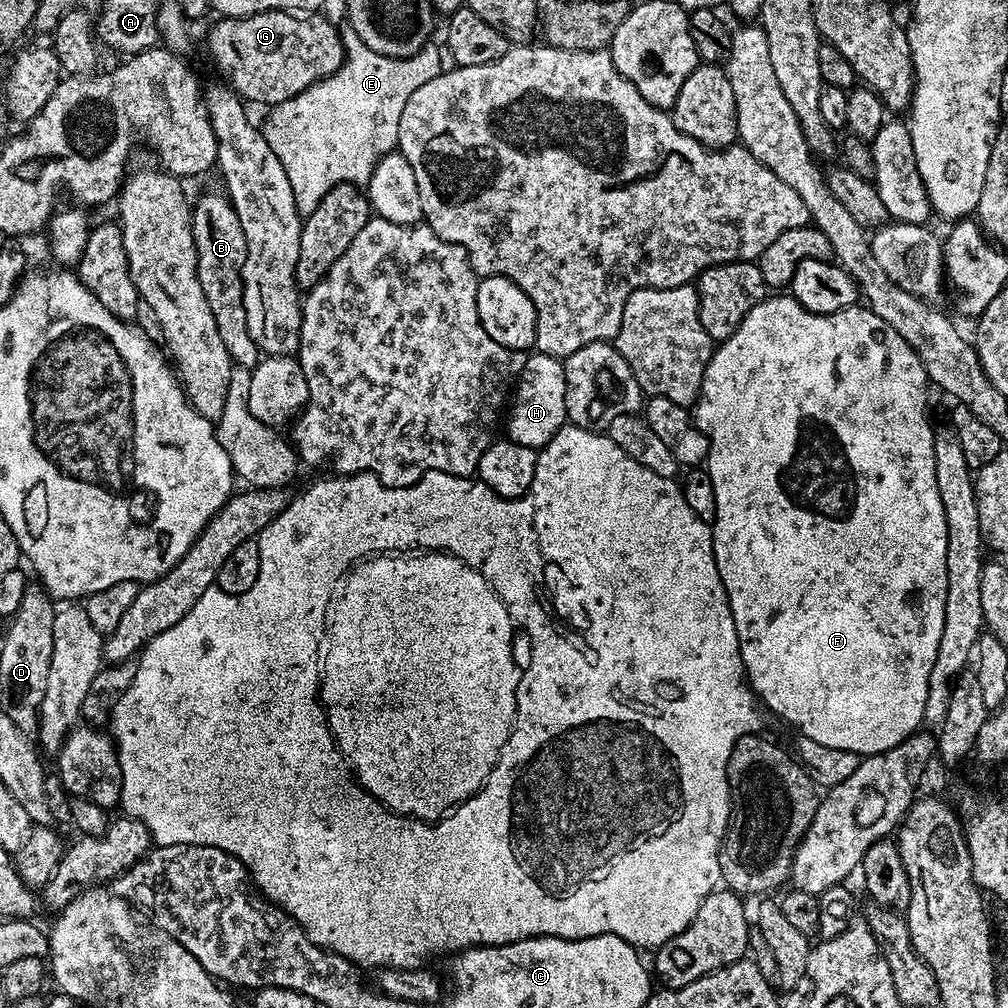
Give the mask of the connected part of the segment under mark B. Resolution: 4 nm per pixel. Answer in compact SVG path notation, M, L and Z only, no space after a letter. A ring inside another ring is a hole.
M216 192L195 201L192 229L198 258L198 282L202 282L202 294L206 294L206 302L210 302L210 314L214 314L218 334L226 346L226 354L230 354L233 365L253 369L260 363L262 353L250 336L250 326L246 326L242 266L248 251L246 234L242 234L242 222L232 208L232 201L227 195L220 193L219 196Z

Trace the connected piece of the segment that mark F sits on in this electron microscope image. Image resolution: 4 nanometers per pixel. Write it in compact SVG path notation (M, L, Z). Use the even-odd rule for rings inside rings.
M772 294L772 295L769 295L769 296L768 296L768 297L767 297L767 299L765 299L765 301L764 301L764 303L762 303L762 304L759 304L759 305L758 305L758 306L754 306L754 310L750 310L750 314L746 314L746 318L742 318L742 322L741 322L741 323L740 323L740 325L739 325L739 326L738 326L738 330L734 330L734 334L730 334L730 338L726 338L726 339L725 339L725 340L721 340L721 341L719 341L719 344L718 344L718 347L717 347L717 348L716 348L716 349L715 349L715 351L713 351L713 353L712 353L712 357L711 357L711 358L710 358L710 362L709 362L709 363L708 363L708 365L707 365L707 366L706 366L706 374L705 374L705 375L704 375L704 377L703 377L703 378L702 378L702 386L701 386L701 387L700 387L700 397L698 397L698 398L697 398L697 400L696 400L696 402L695 402L695 405L694 405L694 419L695 419L695 421L696 421L696 425L697 425L697 426L699 426L699 428L701 428L701 430L702 430L702 431L703 431L703 432L704 432L704 433L705 433L705 434L706 434L706 435L707 435L707 436L708 436L708 458L707 458L707 461L706 461L706 467L707 467L707 469L708 469L708 473L709 473L709 474L710 474L710 478L711 478L711 479L712 479L712 481L713 481L713 482L714 482L714 502L715 502L715 503L716 503L716 518L715 518L715 520L713 520L713 521L712 521L712 523L711 523L711 525L710 525L710 527L711 527L711 530L712 530L712 549L713 549L713 550L714 550L714 562L715 562L715 563L716 563L716 565L717 565L717 566L718 566L718 574L719 574L719 575L720 575L720 581L721 581L721 582L722 582L722 586L723 586L723 587L724 587L724 595L725 595L725 597L726 597L726 599L727 599L727 601L728 601L728 605L729 605L729 606L730 606L730 610L731 610L731 611L732 611L732 617L733 617L733 618L734 618L734 626L735 626L735 627L736 627L736 633L737 633L737 634L738 634L738 638L739 638L739 639L740 639L740 653L741 653L741 654L742 654L742 662L743 662L743 663L744 663L744 674L745 674L745 677L746 677L746 680L747 680L747 683L748 683L748 684L749 684L749 685L750 685L750 687L751 687L751 689L752 689L752 691L753 691L753 693L755 693L755 695L756 695L756 696L757 696L757 697L758 697L758 700L759 700L759 696L760 696L760 700L761 700L761 702L762 702L762 703L764 703L764 704L765 704L765 706L766 706L766 707L768 707L768 708L769 708L769 710L770 710L770 711L772 711L772 712L774 712L774 713L775 713L775 714L776 714L776 715L778 715L778 716L781 716L781 718L782 718L782 719L784 719L784 720L785 720L785 722L786 722L786 723L788 723L788 724L793 724L793 726L794 726L794 727L796 727L796 728L797 728L797 729L796 729L796 730L795 730L795 731L796 731L796 732L797 732L797 733L799 733L799 735L802 735L802 736L805 736L805 737L806 737L806 738L814 738L814 742L822 742L822 746L834 746L834 750L850 750L850 751L851 751L851 752L857 752L857 753L858 753L858 755L859 755L859 756L860 756L860 757L861 757L861 758L863 758L863 757L866 757L866 756L872 756L872 755L874 755L874 753L876 753L876 752L885 752L885 751L886 751L886 750L890 750L890 749L891 749L891 748L893 748L893 747L894 747L894 746L898 746L898 745L899 745L899 744L900 744L900 743L902 743L902 742L903 742L903 741L904 741L904 740L905 740L905 738L907 738L907 736L911 736L911 735L913 735L913 733L915 733L915 732L916 732L916 731L917 731L917 729L919 729L919 728L916 728L916 727L918 727L918 726L919 726L919 727L921 727L921 725L923 725L923 724L924 724L924 697L925 697L925 695L926 695L926 689L927 689L927 687L928 687L928 683L929 683L929 682L930 682L930 670L934 670L934 658L938 658L938 642L939 642L939 641L940 641L940 631L941 631L941 630L942 630L942 626L943 626L943 625L944 625L944 619L945 619L945 618L946 618L946 514L945 514L945 513L944 513L944 511L943 511L943 510L942 510L942 498L941 498L941 497L940 497L940 495L938 495L938 482L937 482L937 481L936 481L936 480L933 480L933 479L932 479L932 466L933 466L933 462L932 462L932 437L933 437L933 435L934 435L934 428L933 428L933 425L931 425L931 426L930 426L930 425L928 425L928 424L924 424L924 384L925 384L925 385L926 385L926 377L925 377L925 374L924 374L924 363L922 363L922 361L921 361L921 360L918 360L918 359L917 359L917 358L916 358L916 354L915 354L915 352L913 352L913 351L911 351L911 350L910 350L910 349L909 349L909 347L908 347L908 345L907 345L907 344L905 344L905 343L903 343L903 342L902 342L902 341L901 341L901 339L900 339L900 337L899 337L899 336L897 336L897 335L895 335L895 334L894 334L894 333L893 333L893 331L892 331L892 329L890 329L890 328L886 328L886 327L884 327L884 323L883 323L883 322L881 322L881 321L880 321L880 320L877 320L877 319L876 319L876 315L874 315L874 313L873 313L873 312L871 312L871 309L870 309L870 308L868 308L868 307L866 307L866 306L856 306L856 307L853 307L853 308L852 308L852 309L851 309L851 310L845 310L845 311L842 311L842 312L835 312L835 313L834 313L834 314L826 314L826 315L825 315L825 316L823 316L823 315L822 315L822 314L814 314L814 313L813 313L813 312L811 312L811 311L810 311L810 310L806 310L806 309L805 309L805 308L804 308L804 307L802 307L802 305L801 305L801 304L800 304L800 303L799 303L799 302L798 302L798 301L796 301L796 299L794 299L794 297L792 297L792 295L791 295L791 294Z

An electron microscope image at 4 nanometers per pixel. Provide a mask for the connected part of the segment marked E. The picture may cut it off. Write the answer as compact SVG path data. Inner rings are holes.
M351 26L342 32L344 41L344 65L337 72L311 84L302 94L290 98L281 104L273 104L267 109L268 117L262 123L262 131L270 150L278 154L278 162L282 162L282 170L286 170L286 178L290 178L290 186L294 190L294 202L298 206L301 217L307 217L322 202L322 198L332 187L339 184L367 185L374 174L374 166L387 152L397 151L398 122L402 122L402 109L410 94L418 90L418 86L426 86L430 78L438 78L442 71L440 52L435 43L425 44L418 54L406 58L396 58L380 54L378 50L370 50L362 38Z

